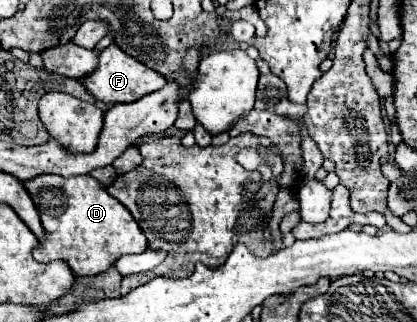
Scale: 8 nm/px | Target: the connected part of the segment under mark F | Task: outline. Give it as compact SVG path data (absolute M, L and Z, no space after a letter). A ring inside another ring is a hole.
M108 46L106 50L102 50L98 54L100 58L100 64L98 68L86 76L82 82L86 86L86 90L100 102L108 104L108 106L114 106L114 104L122 104L122 102L136 102L138 98L154 92L154 90L160 90L164 88L164 84L168 82L162 74L146 68L144 64L138 64L138 60L122 54L122 50L118 46Z

